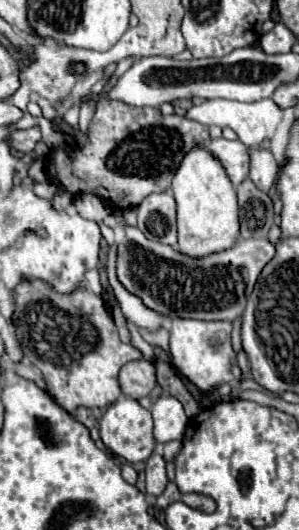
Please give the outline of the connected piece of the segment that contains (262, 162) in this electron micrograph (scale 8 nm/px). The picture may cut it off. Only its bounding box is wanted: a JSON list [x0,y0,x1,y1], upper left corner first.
[250,149,278,191]

